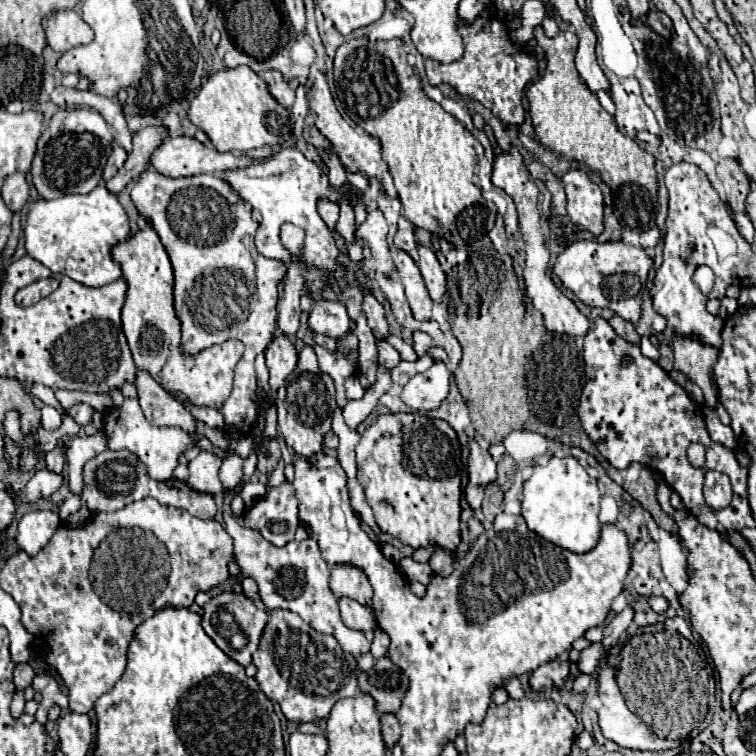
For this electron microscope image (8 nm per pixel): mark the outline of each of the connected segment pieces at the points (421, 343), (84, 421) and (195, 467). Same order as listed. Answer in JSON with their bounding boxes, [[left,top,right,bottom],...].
[[413,332,431,356],[69,404,93,426],[189,452,223,494]]

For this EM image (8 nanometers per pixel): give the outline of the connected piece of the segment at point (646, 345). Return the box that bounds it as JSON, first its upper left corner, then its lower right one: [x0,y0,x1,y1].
[640,336,660,361]

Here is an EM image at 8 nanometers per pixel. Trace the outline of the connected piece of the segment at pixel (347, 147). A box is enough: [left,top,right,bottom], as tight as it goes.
[305,60,387,180]

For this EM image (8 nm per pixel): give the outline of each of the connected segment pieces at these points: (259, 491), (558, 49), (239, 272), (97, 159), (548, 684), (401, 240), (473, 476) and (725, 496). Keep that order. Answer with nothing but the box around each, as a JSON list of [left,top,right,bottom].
[[239,482,267,508],[526,28,657,232],[131,168,287,434],[31,110,113,200],[529,660,569,692],[395,230,419,262],[469,440,497,486],[703,470,733,510]]

